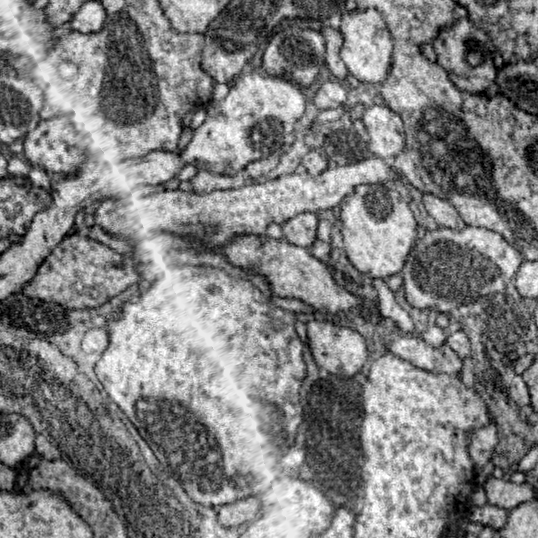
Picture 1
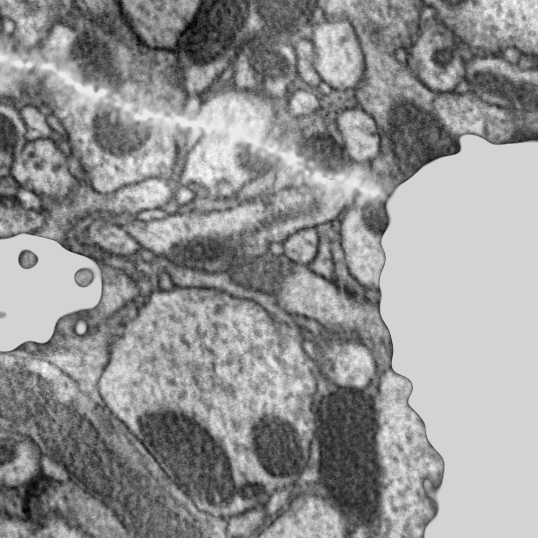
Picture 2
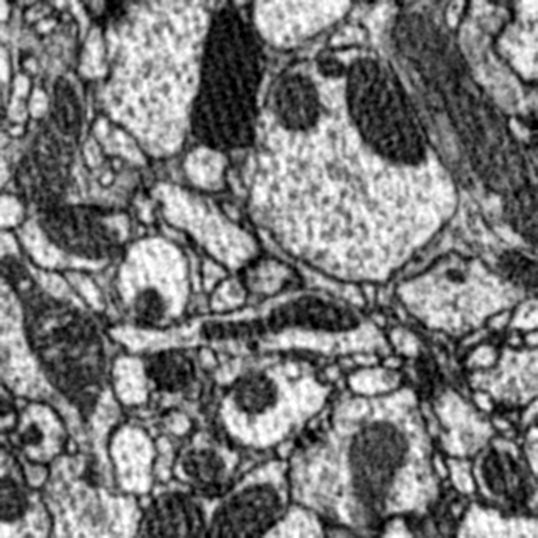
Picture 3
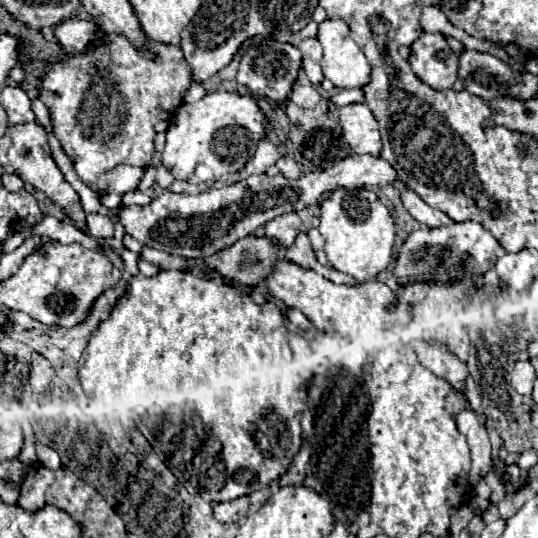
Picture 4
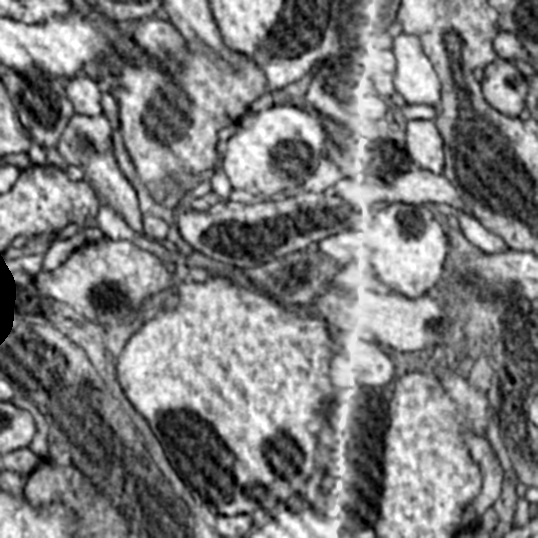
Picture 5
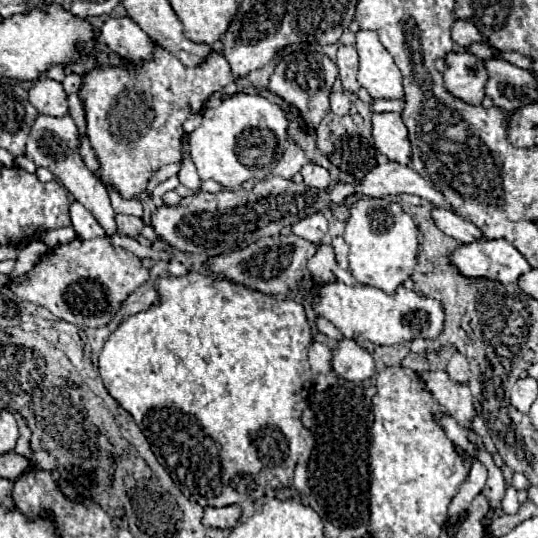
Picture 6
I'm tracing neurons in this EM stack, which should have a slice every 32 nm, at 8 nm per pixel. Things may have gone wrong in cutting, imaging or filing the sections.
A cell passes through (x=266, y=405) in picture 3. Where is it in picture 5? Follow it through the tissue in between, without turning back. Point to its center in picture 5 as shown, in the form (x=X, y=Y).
(x=278, y=147)

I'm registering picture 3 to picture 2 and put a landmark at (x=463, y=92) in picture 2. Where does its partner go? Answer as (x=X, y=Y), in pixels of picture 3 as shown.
(x=19, y=398)

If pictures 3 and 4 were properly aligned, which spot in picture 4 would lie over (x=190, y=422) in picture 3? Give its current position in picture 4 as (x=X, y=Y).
(x=291, y=100)

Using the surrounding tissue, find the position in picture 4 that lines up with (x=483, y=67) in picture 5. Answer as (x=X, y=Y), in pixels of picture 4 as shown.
(x=410, y=45)

